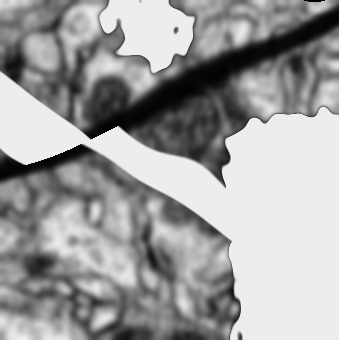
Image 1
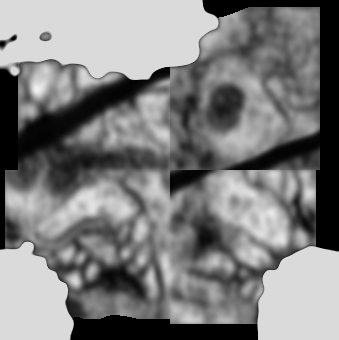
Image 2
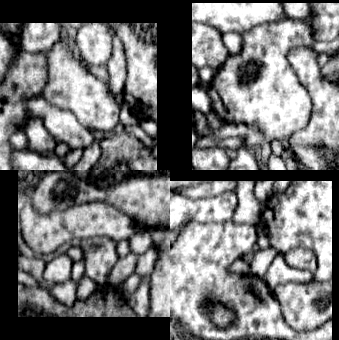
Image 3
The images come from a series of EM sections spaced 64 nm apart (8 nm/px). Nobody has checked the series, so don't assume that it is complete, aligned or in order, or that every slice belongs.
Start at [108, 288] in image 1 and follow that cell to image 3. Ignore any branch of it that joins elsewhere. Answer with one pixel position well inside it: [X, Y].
[62, 124]

